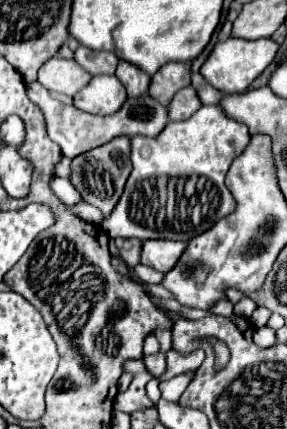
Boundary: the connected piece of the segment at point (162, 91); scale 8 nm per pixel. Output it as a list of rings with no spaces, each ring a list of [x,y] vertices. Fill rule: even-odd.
[[[168,62],[164,64],[150,82],[148,94],[158,100],[162,106],[168,106],[168,102],[172,100],[172,96],[188,86],[190,80],[190,64],[182,64],[182,62]]]

